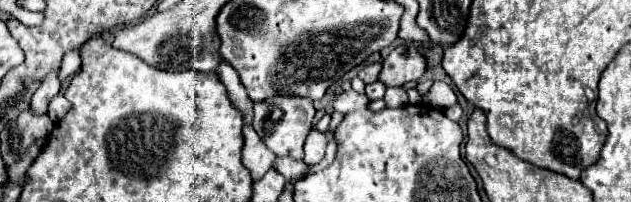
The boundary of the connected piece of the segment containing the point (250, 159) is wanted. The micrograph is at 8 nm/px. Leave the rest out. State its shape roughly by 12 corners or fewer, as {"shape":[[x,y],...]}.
{"shape":[[251,125],[243,127],[241,161],[253,181],[271,169],[275,155]]}

